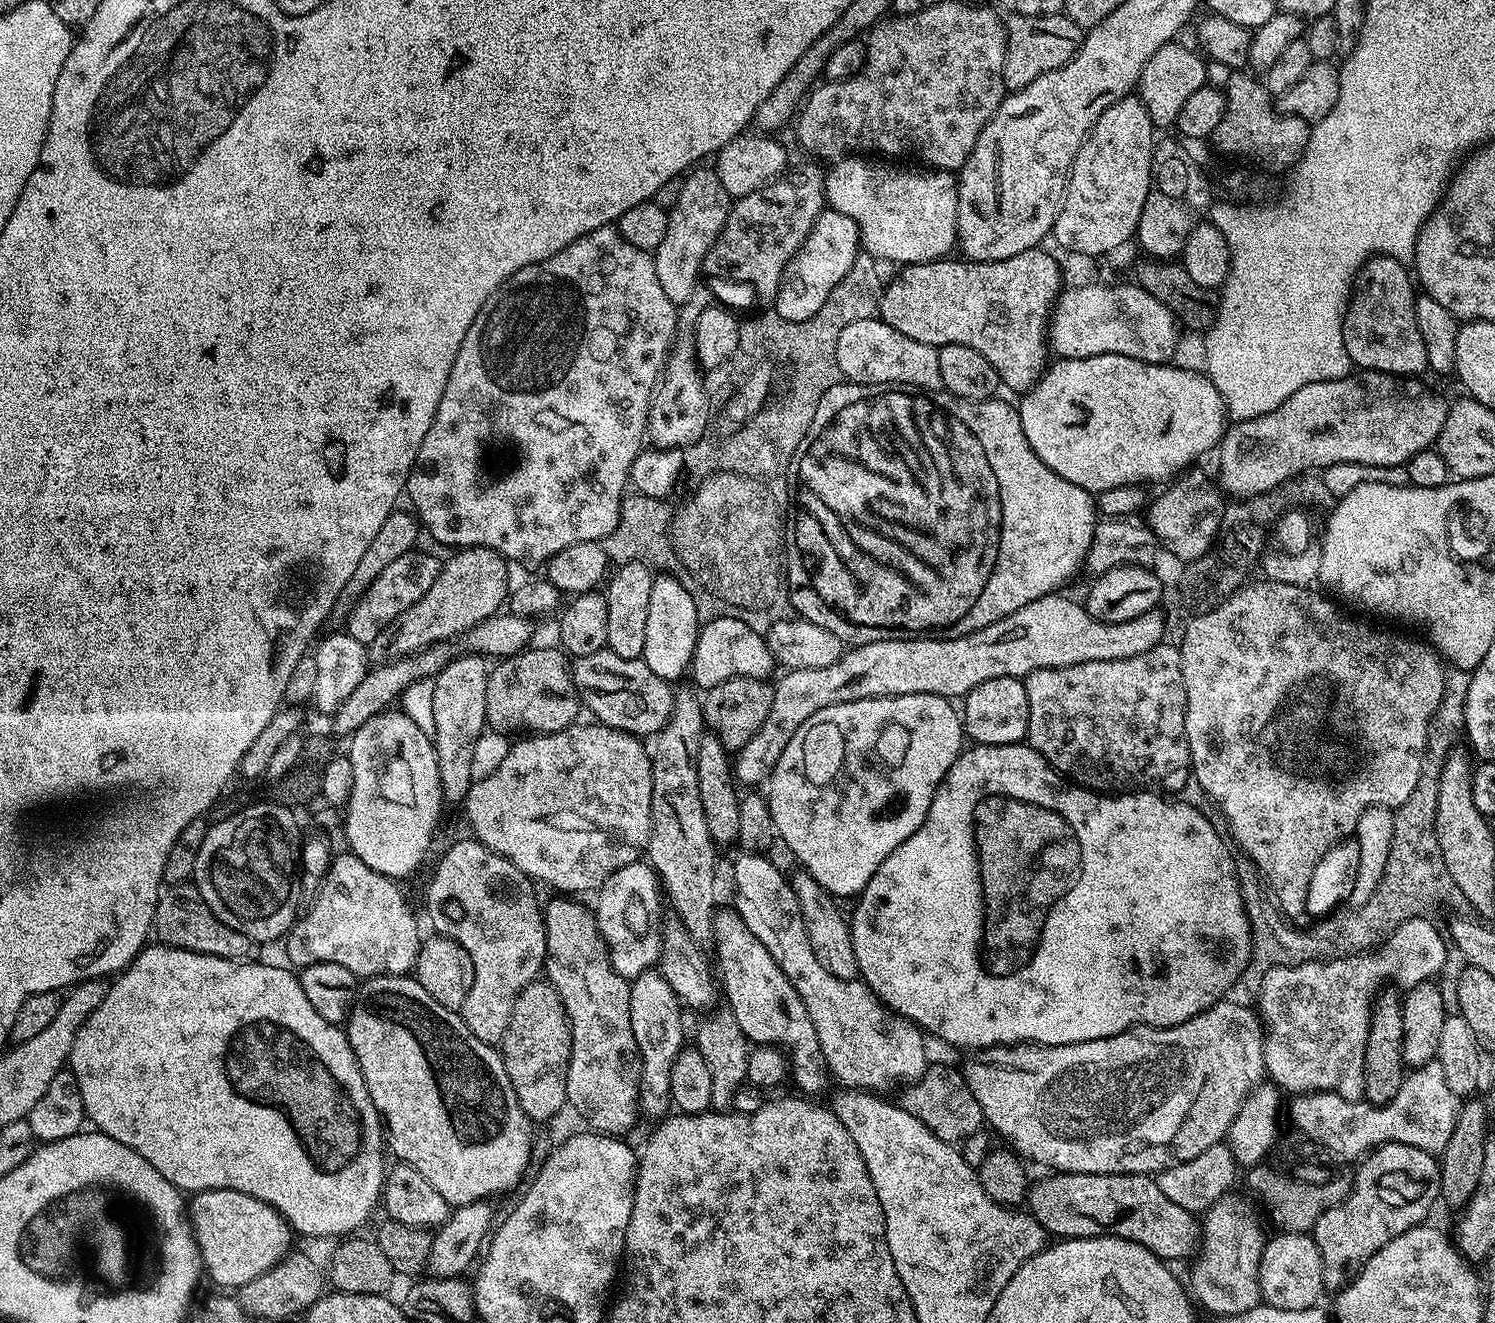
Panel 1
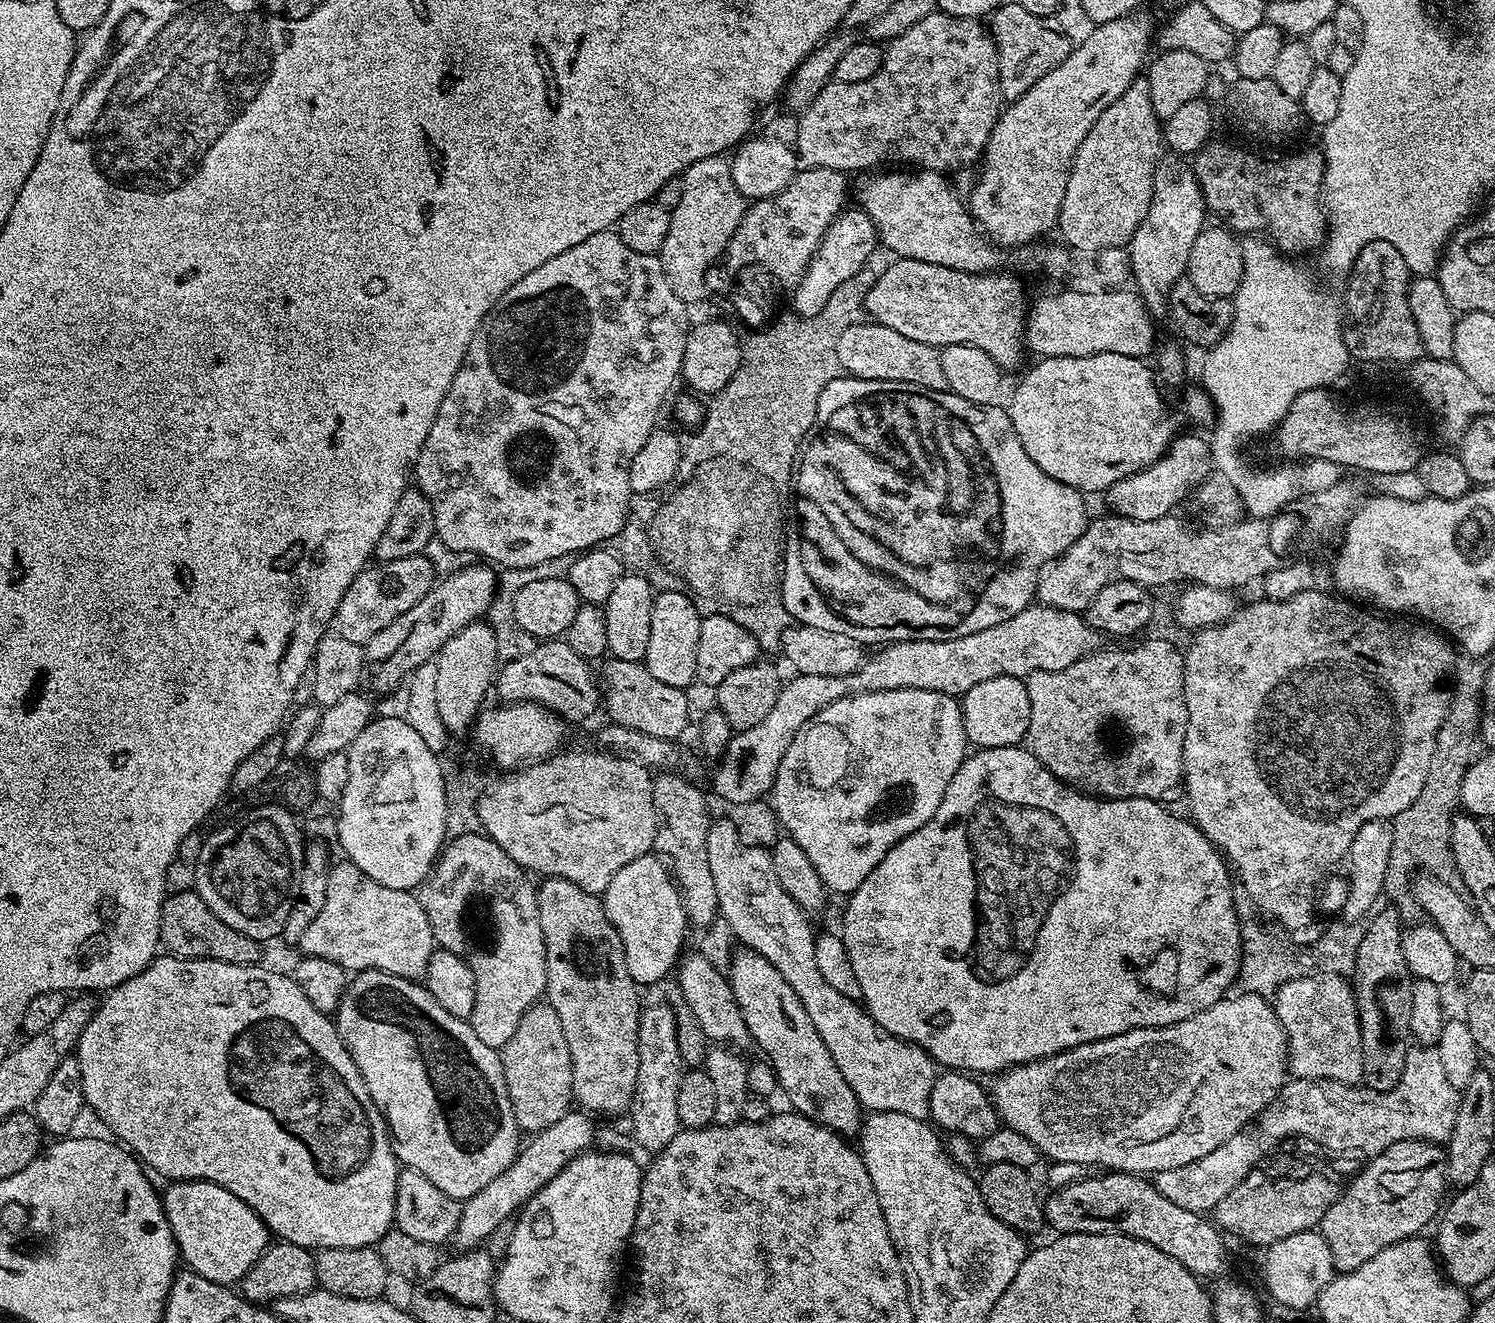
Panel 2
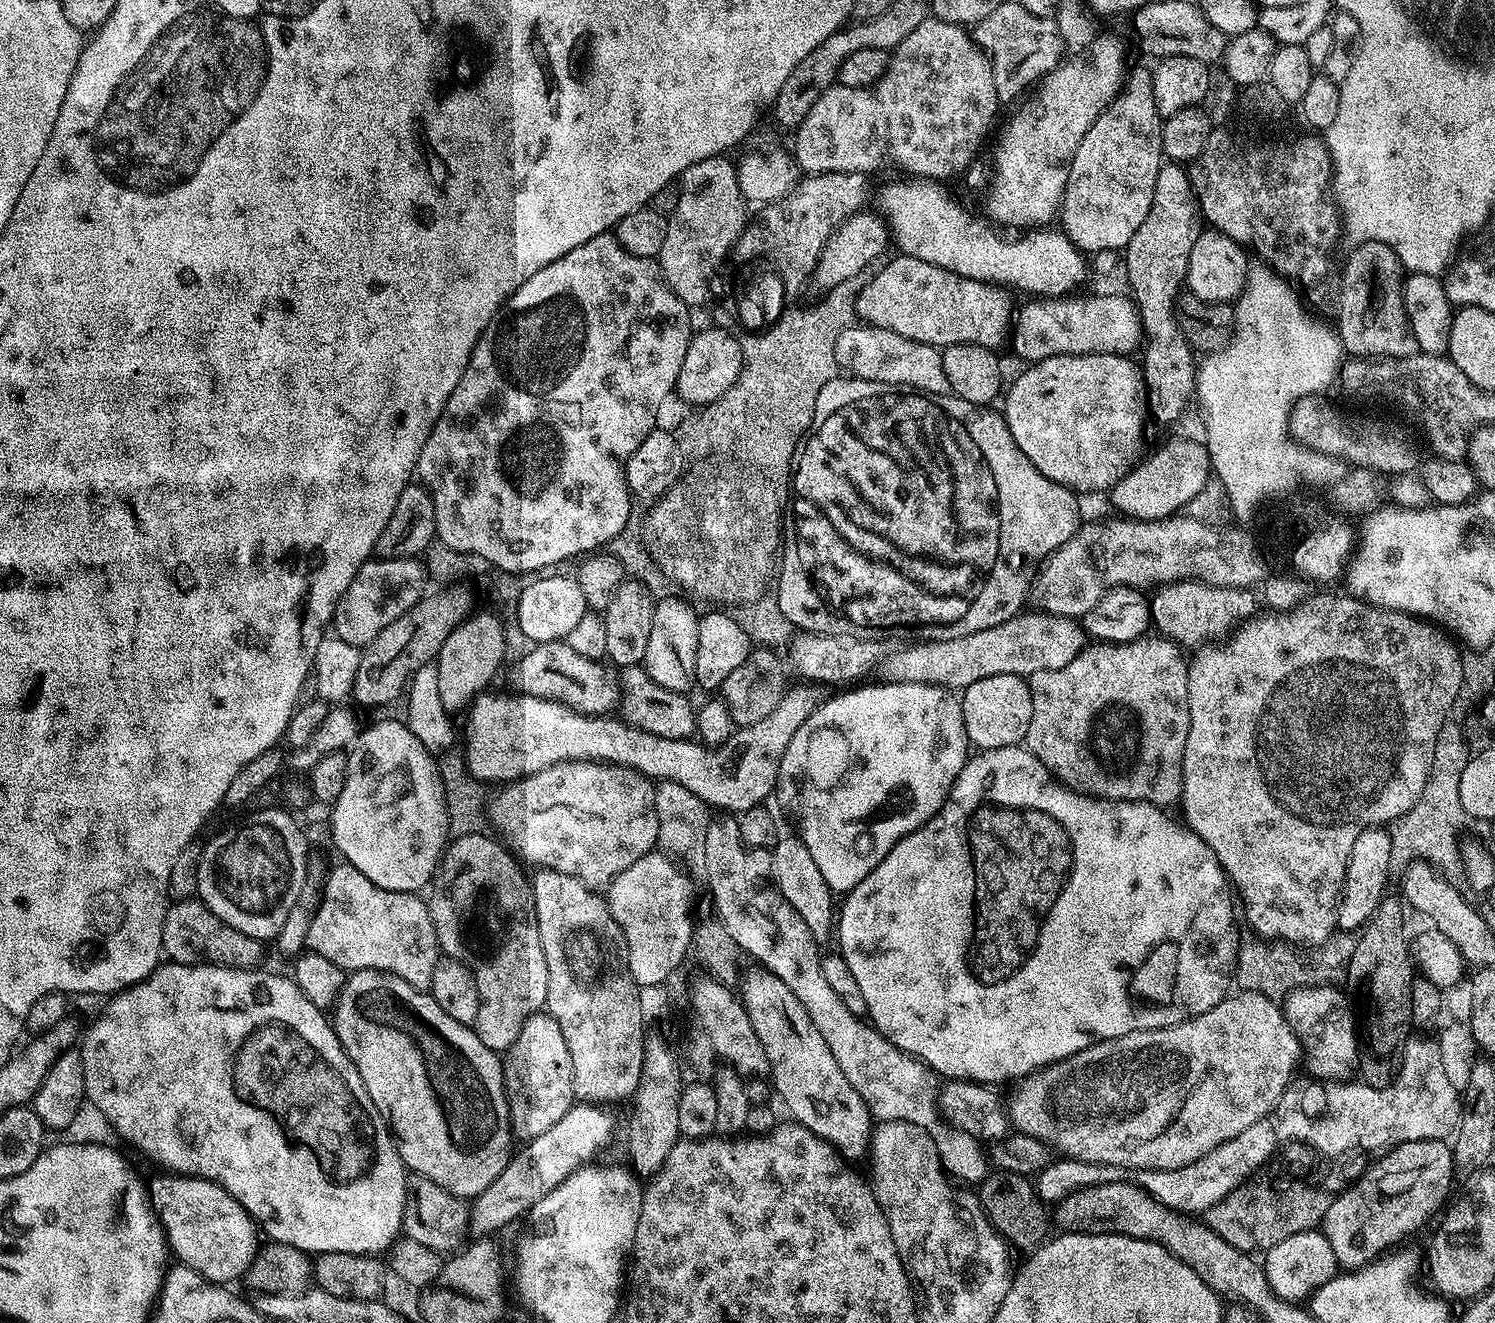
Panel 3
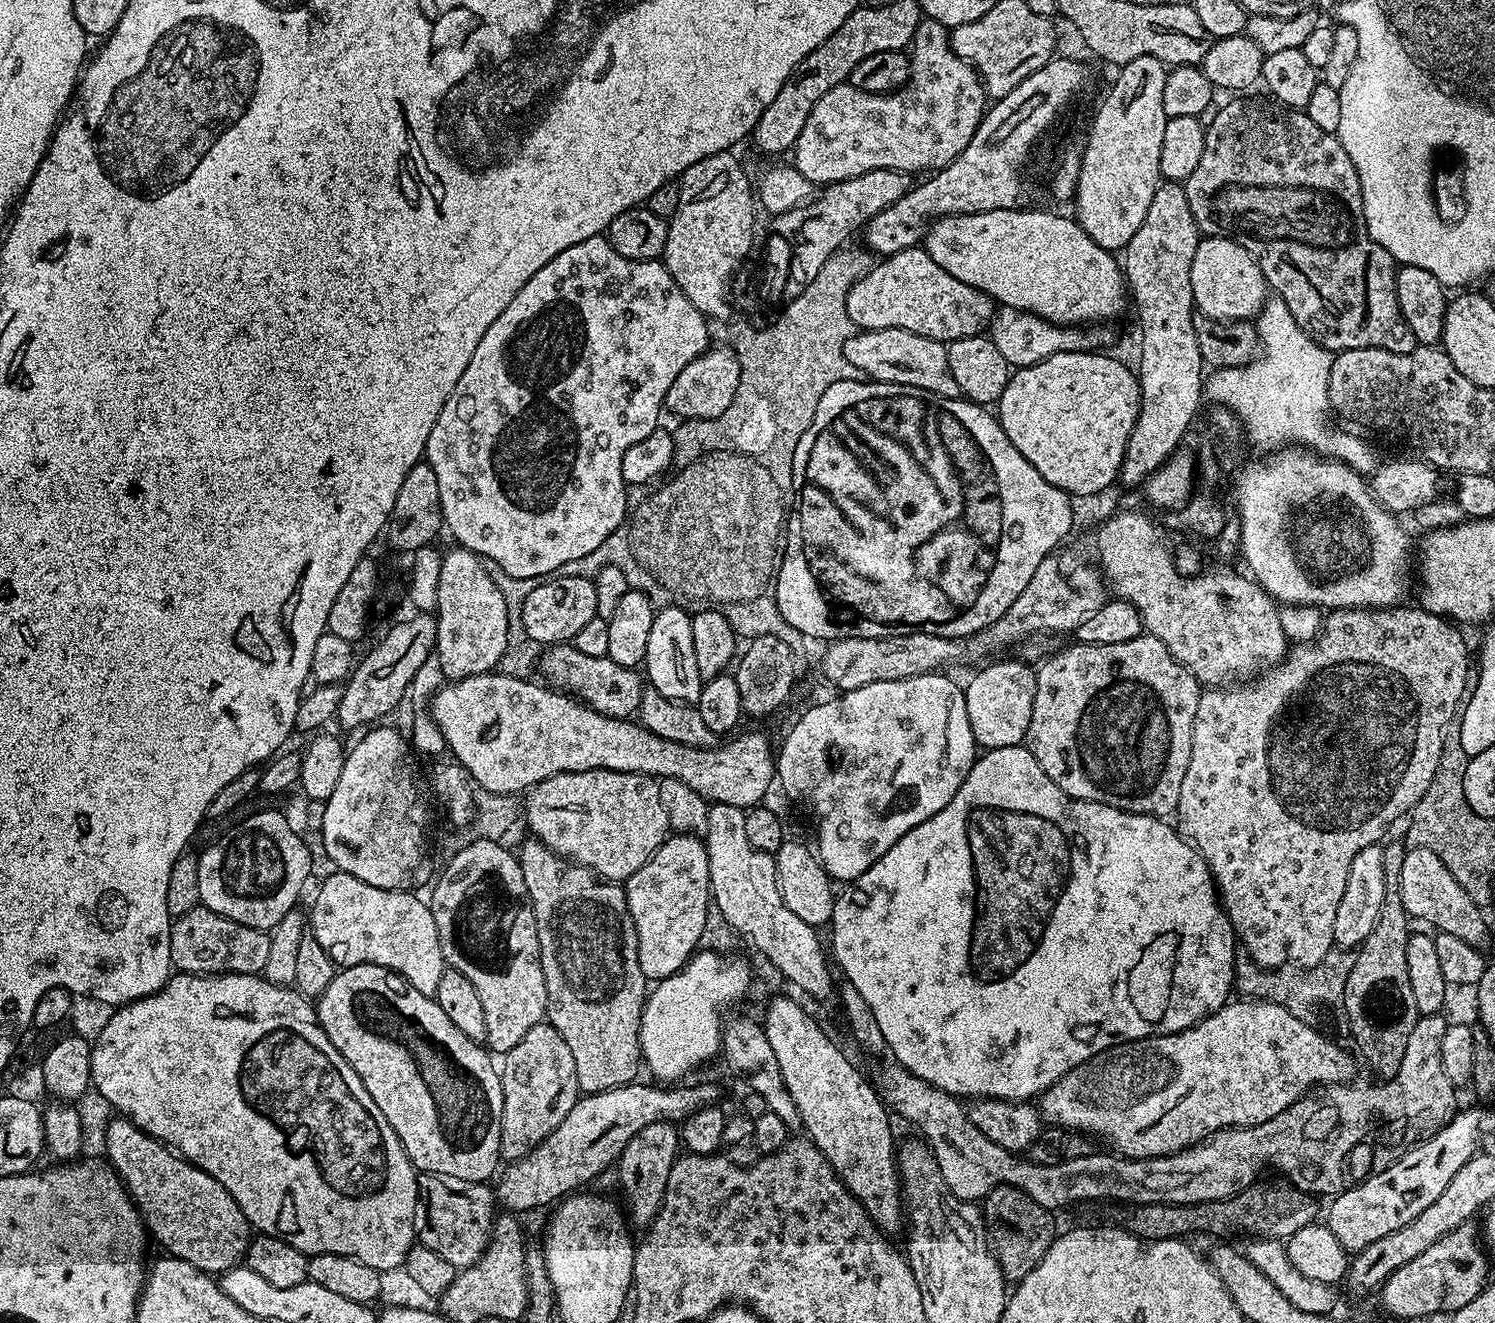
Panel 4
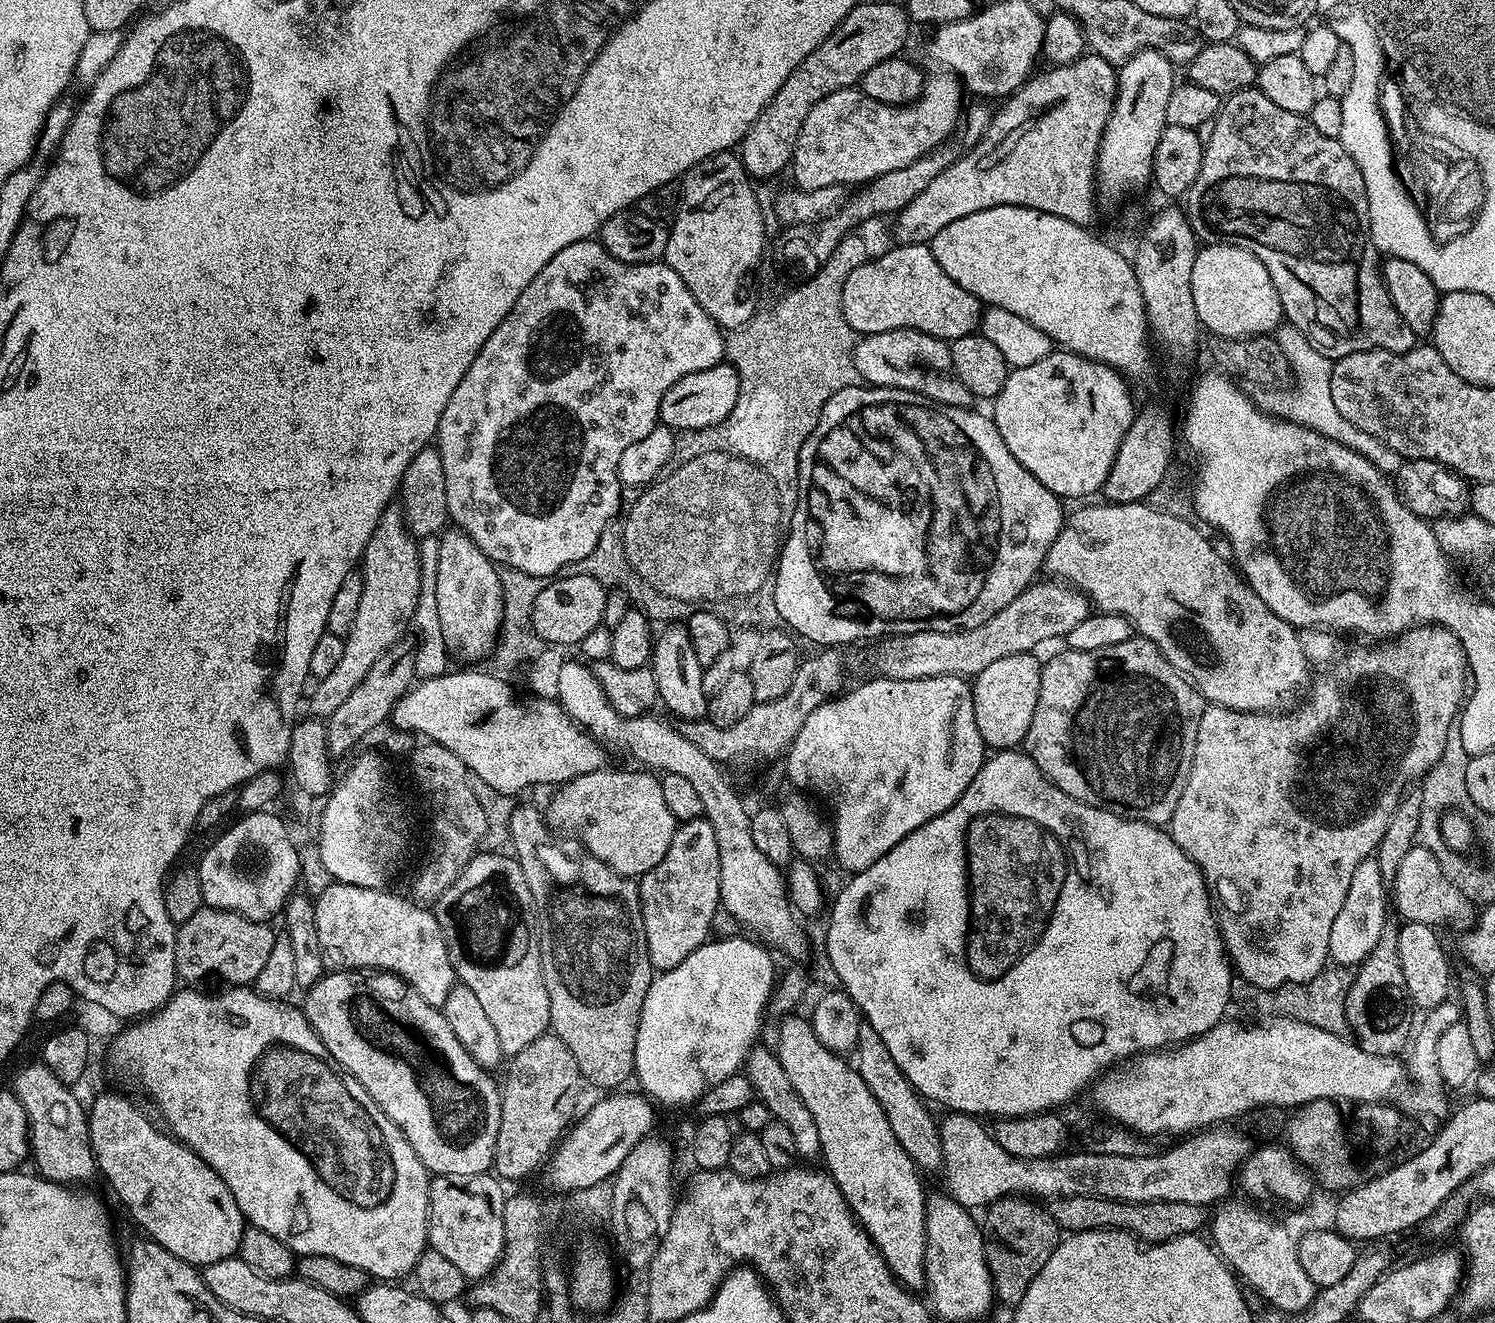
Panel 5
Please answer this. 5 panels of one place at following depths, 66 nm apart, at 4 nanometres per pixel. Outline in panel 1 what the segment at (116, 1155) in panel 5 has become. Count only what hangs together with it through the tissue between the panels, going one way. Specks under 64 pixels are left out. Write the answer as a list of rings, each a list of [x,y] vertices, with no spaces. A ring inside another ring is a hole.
[[[215,1188],[197,1192],[191,1200],[186,1219],[200,1251],[203,1271],[214,1283],[224,1287],[221,1289],[239,1290],[250,1278],[258,1278],[258,1274],[270,1270],[293,1247],[294,1233],[283,1216],[266,1202],[250,1198],[250,1194]]]

